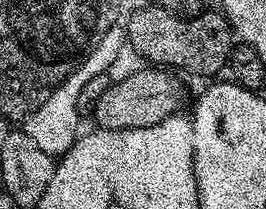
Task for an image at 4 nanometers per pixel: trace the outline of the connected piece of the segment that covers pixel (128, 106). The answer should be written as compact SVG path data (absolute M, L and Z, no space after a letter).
M164 68L136 70L125 78L116 78L99 97L94 111L95 125L102 130L133 130L158 124L173 117L184 102L184 86L175 73Z

